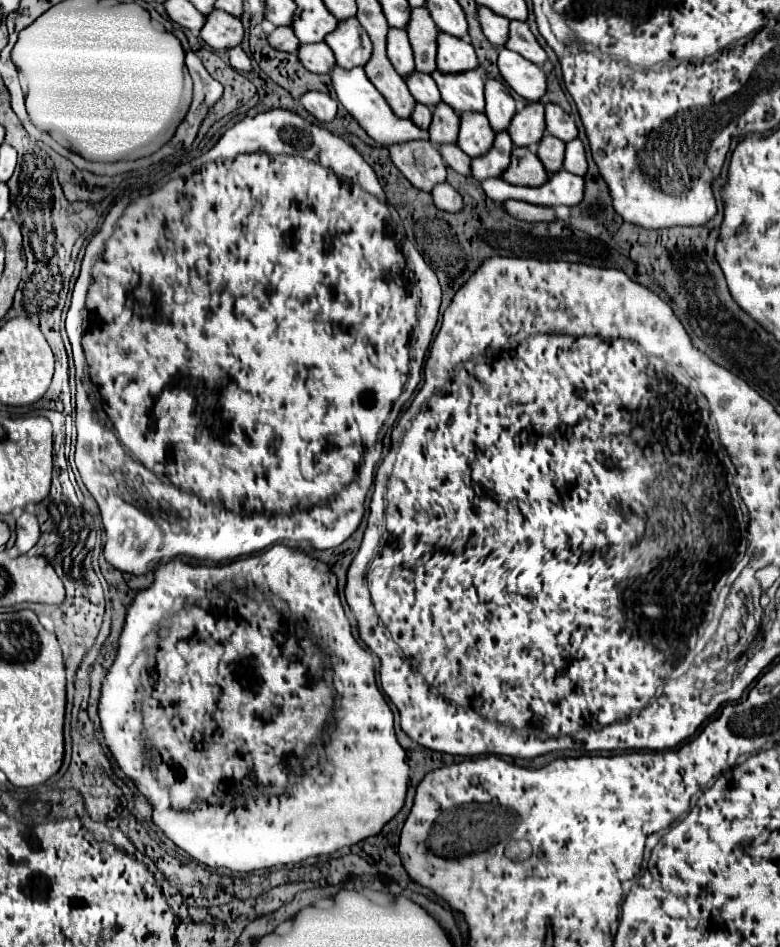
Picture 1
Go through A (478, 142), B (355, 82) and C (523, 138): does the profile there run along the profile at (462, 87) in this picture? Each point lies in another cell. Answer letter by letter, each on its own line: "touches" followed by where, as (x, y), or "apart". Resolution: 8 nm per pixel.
A: touches (471, 110)
B: apart
C: apart

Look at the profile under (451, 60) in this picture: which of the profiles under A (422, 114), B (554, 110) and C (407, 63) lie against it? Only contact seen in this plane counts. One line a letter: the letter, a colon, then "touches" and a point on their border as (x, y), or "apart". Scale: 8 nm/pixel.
A: apart
B: apart
C: apart

